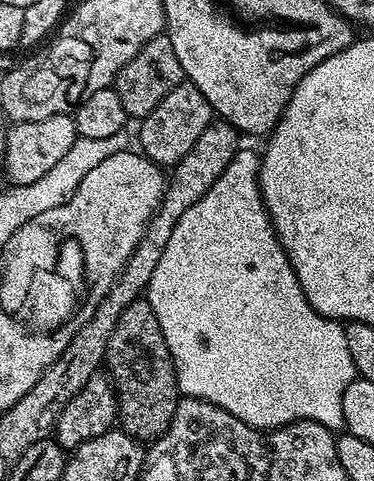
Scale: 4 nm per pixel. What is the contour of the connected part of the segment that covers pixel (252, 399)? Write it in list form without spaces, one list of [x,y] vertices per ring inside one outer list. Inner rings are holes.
[[[242,147],[233,155],[231,162],[227,162],[227,170],[223,170],[223,174],[219,174],[215,186],[211,186],[211,190],[207,190],[207,194],[203,198],[199,198],[199,202],[195,202],[195,206],[191,206],[191,210],[187,210],[183,214],[183,218],[179,218],[179,222],[175,222],[175,230],[171,230],[171,238],[167,238],[167,246],[163,246],[163,258],[159,258],[159,266],[155,266],[155,274],[151,274],[151,282],[147,289],[147,299],[155,318],[159,318],[159,330],[163,330],[163,338],[167,342],[167,350],[171,350],[171,358],[177,371],[177,390],[182,397],[190,396],[191,398],[199,398],[200,400],[211,402],[215,406],[227,410],[227,414],[235,414],[235,418],[247,422],[247,426],[252,428],[268,430],[270,428],[282,428],[284,424],[294,424],[296,420],[314,420],[331,430],[341,430],[345,426],[343,422],[343,390],[347,390],[347,386],[351,386],[351,382],[358,379],[357,367],[355,362],[351,362],[351,349],[347,346],[345,324],[340,320],[326,320],[323,314],[319,314],[313,309],[311,302],[307,302],[307,294],[303,294],[303,286],[299,286],[299,278],[279,242],[272,220],[269,219],[269,212],[265,208],[265,199],[261,196],[260,174],[261,157],[256,151],[253,153],[251,149]]]

